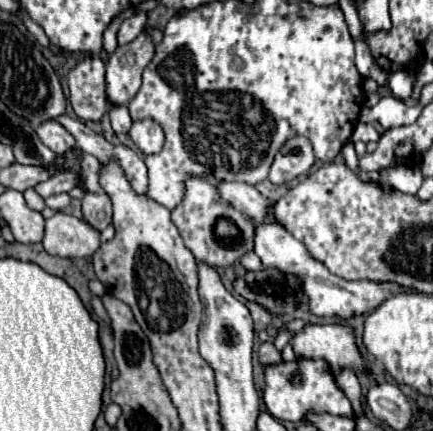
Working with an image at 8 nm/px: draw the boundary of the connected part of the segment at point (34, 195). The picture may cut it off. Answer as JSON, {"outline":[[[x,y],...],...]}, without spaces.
{"outline":[[[27,189],[23,193],[23,197],[25,197],[25,203],[27,203],[29,209],[35,209],[35,211],[43,211],[45,209],[45,201],[43,201],[43,197],[35,189]]]}

